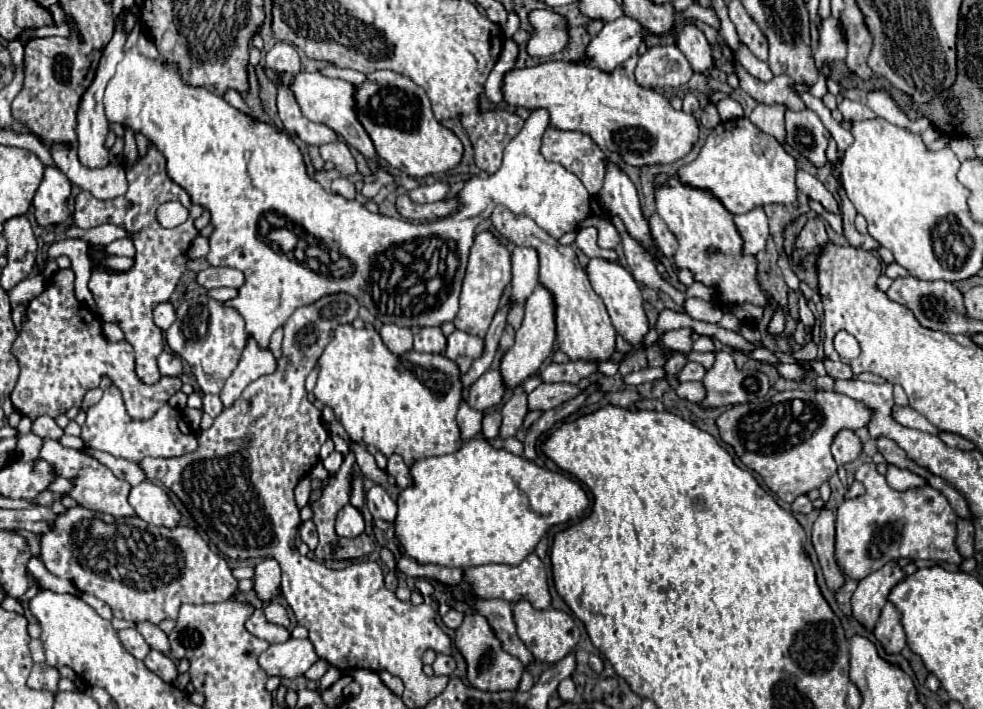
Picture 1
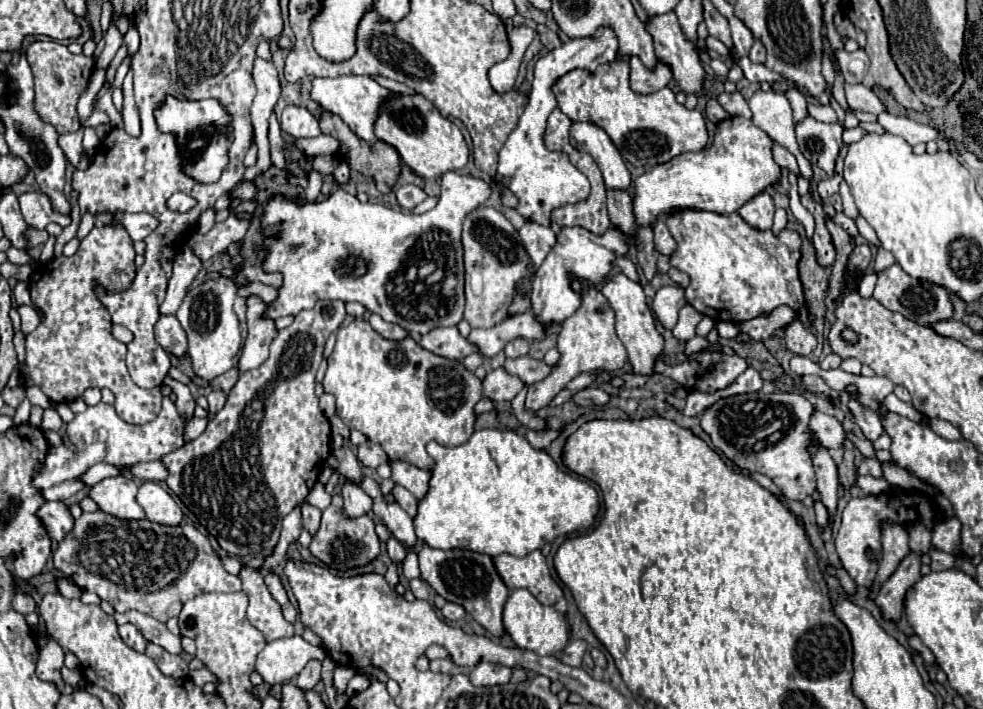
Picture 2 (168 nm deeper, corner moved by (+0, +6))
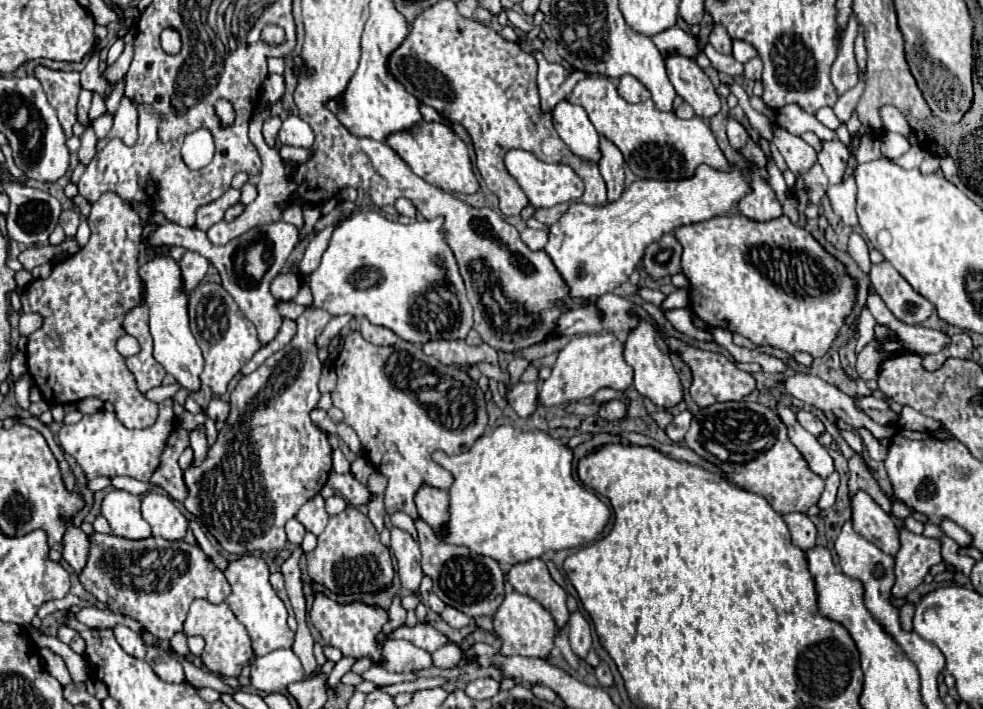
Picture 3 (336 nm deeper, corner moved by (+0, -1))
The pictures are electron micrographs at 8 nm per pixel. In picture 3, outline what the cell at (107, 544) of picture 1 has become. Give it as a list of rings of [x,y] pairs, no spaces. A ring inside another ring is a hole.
[[[94,533],[90,537],[90,559],[80,573],[80,581],[98,601],[110,605],[112,613],[138,619],[158,639],[172,639],[182,631],[188,605],[204,597],[211,603],[222,603],[230,585],[202,549],[186,541],[166,541],[158,537],[130,541],[116,535]]]

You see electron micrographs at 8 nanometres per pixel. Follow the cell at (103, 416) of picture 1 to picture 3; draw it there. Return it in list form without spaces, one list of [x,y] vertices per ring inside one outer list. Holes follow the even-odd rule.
[[[164,399],[158,405],[160,411],[156,423],[144,429],[128,429],[118,421],[116,413],[108,413],[108,411],[84,415],[76,425],[62,425],[62,429],[58,431],[58,443],[68,455],[72,455],[80,463],[88,479],[100,475],[106,477],[124,475],[124,477],[134,477],[138,481],[148,481],[156,471],[156,467],[160,465],[160,455],[166,447],[166,439],[176,425],[176,415],[172,411],[172,405],[174,405],[172,399]]]

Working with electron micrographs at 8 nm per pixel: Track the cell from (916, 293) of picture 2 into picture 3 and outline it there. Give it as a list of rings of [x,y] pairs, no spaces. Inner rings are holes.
[[[876,263],[870,269],[872,285],[886,303],[886,307],[904,323],[918,325],[930,317],[934,311],[932,303],[916,293],[910,283],[888,263]]]

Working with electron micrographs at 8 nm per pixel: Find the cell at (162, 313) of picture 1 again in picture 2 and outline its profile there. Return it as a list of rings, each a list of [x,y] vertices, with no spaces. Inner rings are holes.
[[[188,246],[178,252],[178,256],[174,260],[174,272],[172,272],[170,282],[168,282],[166,298],[160,304],[160,312],[164,316],[176,314],[176,310],[180,308],[180,304],[182,304],[182,300],[186,296],[188,286],[192,284],[192,280],[200,272],[200,268],[202,268],[202,262],[192,254],[192,250]]]

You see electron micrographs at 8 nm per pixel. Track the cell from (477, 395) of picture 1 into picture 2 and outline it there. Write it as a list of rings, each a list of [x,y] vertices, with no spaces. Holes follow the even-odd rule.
[[[496,368],[482,380],[482,396],[490,398],[492,402],[508,402],[520,392],[522,386],[524,382],[518,376],[508,374],[504,368]]]

